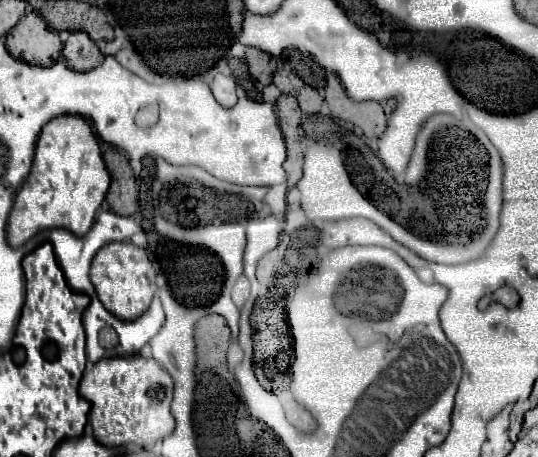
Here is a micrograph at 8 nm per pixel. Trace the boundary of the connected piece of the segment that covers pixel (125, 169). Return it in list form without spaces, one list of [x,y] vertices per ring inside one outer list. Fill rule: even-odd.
[[[108,148],[104,152],[106,168],[112,176],[106,202],[112,212],[120,216],[132,216],[136,212],[136,180],[128,158],[118,148]]]

